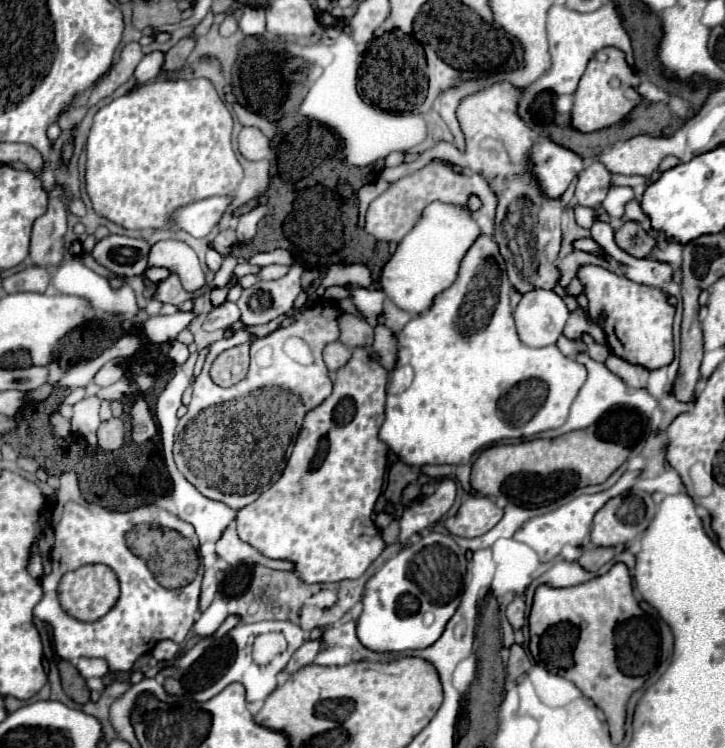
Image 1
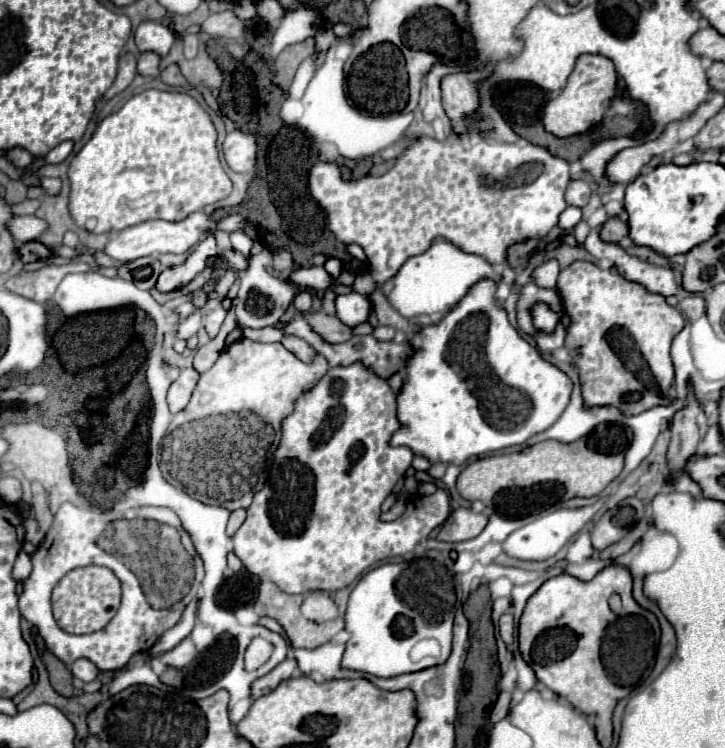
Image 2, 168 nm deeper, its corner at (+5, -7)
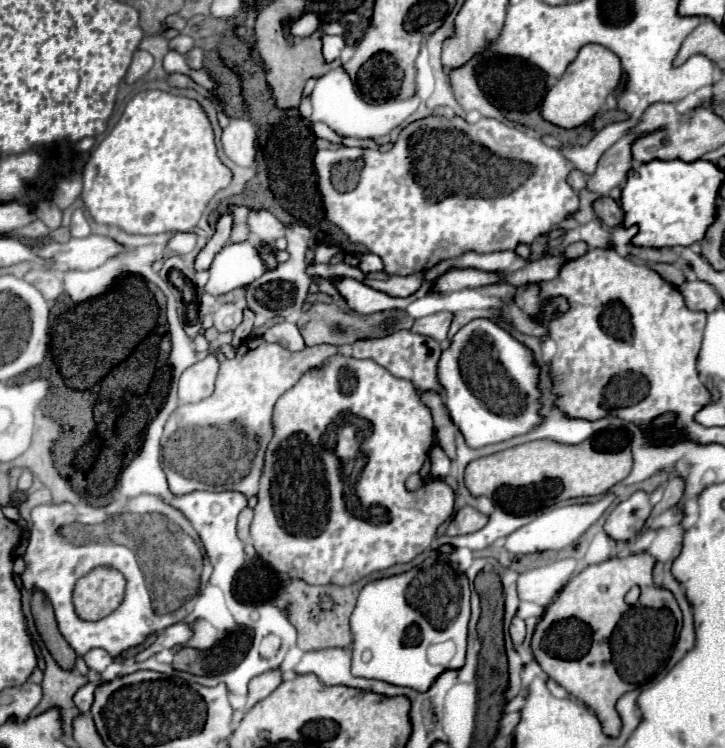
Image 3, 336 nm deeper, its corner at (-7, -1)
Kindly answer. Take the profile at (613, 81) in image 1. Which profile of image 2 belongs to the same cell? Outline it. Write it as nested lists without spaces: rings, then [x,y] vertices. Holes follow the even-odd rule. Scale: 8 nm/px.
[[[582,54],[574,66],[574,72],[568,78],[566,88],[552,100],[548,100],[542,122],[548,132],[558,138],[584,134],[596,124],[602,122],[606,110],[612,106],[612,98],[616,96],[616,68],[610,58],[598,54]]]

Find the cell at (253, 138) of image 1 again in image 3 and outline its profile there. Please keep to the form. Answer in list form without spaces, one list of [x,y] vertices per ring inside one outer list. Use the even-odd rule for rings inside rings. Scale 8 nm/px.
[[[232,118],[222,130],[224,154],[238,166],[254,166],[254,144],[256,144],[256,124],[250,118]]]

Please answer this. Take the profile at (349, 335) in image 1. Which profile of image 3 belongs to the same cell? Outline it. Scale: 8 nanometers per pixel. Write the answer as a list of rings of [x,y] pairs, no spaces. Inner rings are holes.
[[[314,304],[310,310],[302,312],[302,316],[296,322],[306,346],[316,346],[316,344],[344,346],[344,344],[354,344],[358,340],[384,338],[384,336],[394,334],[398,330],[412,328],[412,324],[414,324],[414,318],[410,318],[404,310],[394,310],[394,318],[390,312],[378,312],[378,314],[362,316],[362,314],[348,314],[348,312],[344,312],[332,304]]]

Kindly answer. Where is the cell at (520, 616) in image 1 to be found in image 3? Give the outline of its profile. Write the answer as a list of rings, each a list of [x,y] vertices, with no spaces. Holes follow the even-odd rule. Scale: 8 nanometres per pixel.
[[[514,616],[512,620],[512,626],[510,626],[510,638],[512,638],[512,644],[514,646],[520,646],[524,642],[524,636],[526,636],[526,626],[524,626],[524,620]]]

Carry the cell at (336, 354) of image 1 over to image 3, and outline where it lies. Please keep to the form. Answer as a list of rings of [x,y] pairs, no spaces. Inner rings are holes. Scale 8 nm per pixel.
[[[278,322],[274,324],[272,328],[268,328],[262,338],[266,342],[274,342],[274,344],[280,344],[282,348],[286,350],[292,350],[292,352],[298,352],[304,348],[304,340],[300,340],[300,332],[296,328],[296,324],[292,322]]]

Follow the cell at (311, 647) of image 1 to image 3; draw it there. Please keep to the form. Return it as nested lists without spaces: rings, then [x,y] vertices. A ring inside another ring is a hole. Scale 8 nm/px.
[[[270,670],[266,674],[260,674],[260,676],[252,678],[250,684],[248,684],[248,702],[246,702],[246,708],[252,708],[256,702],[266,698],[272,690],[278,688],[280,682],[282,682],[280,670]]]

